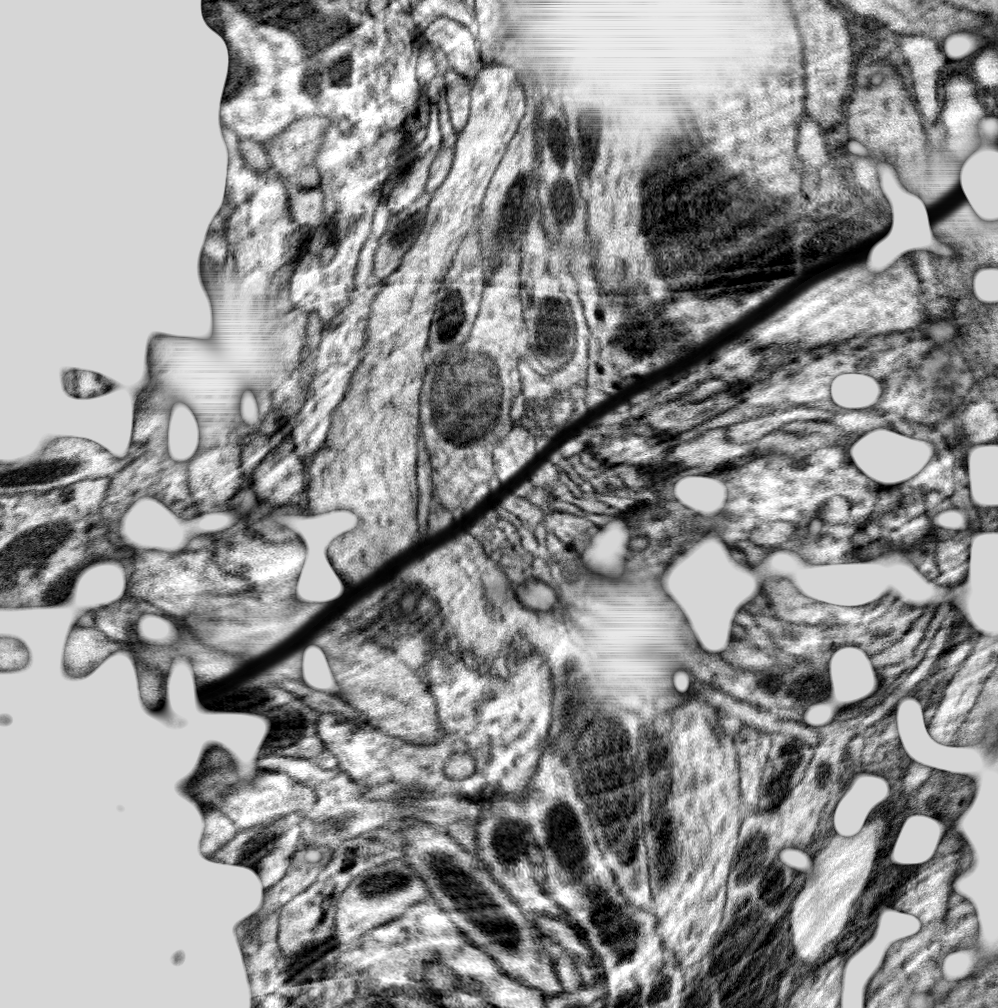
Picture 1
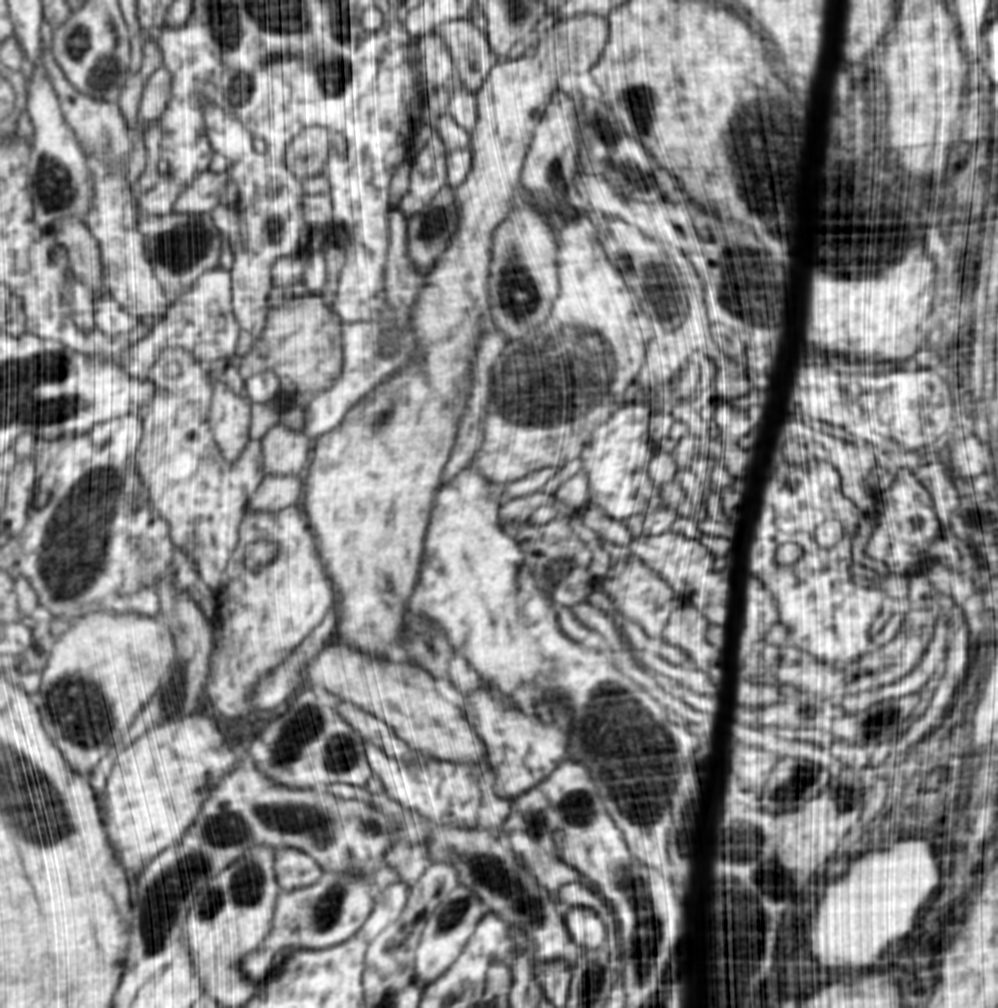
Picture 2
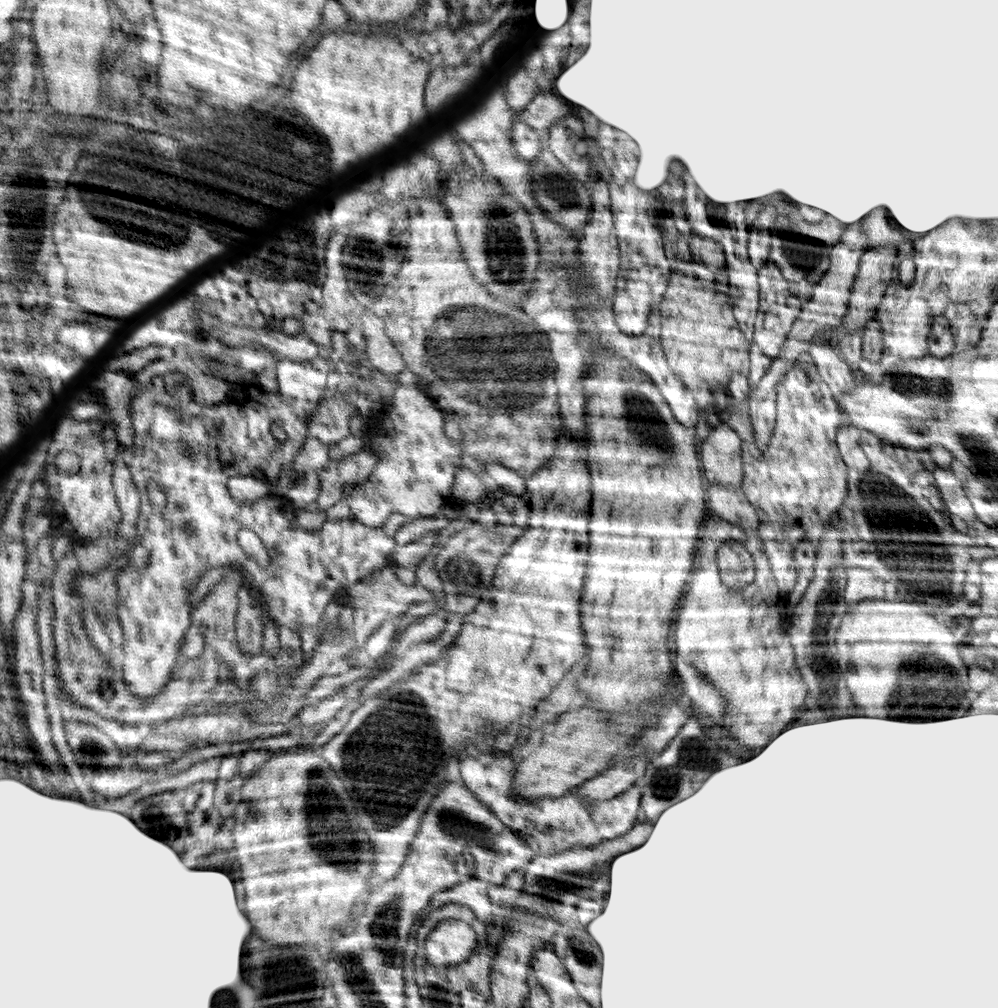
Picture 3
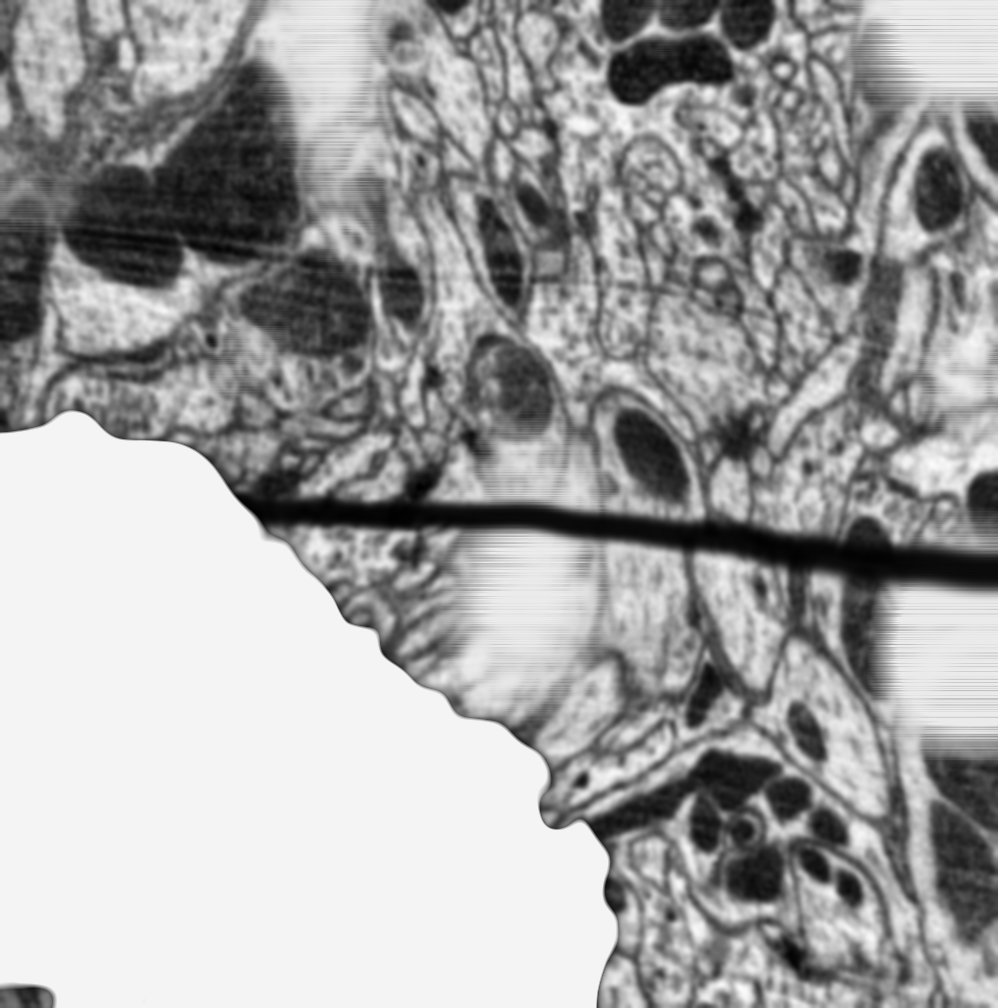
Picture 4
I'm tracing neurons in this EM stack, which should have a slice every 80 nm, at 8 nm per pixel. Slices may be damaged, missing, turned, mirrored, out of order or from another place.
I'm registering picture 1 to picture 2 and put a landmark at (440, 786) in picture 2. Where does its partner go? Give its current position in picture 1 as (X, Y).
(401, 772)

